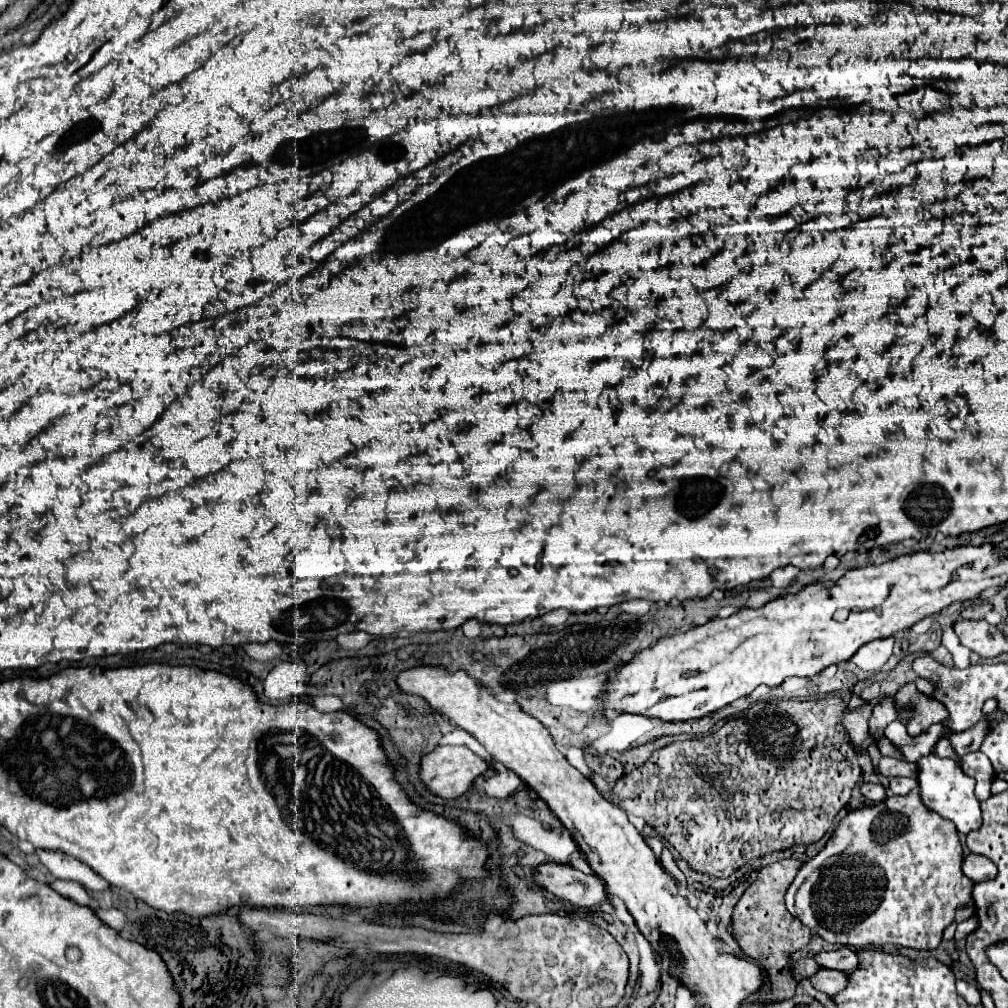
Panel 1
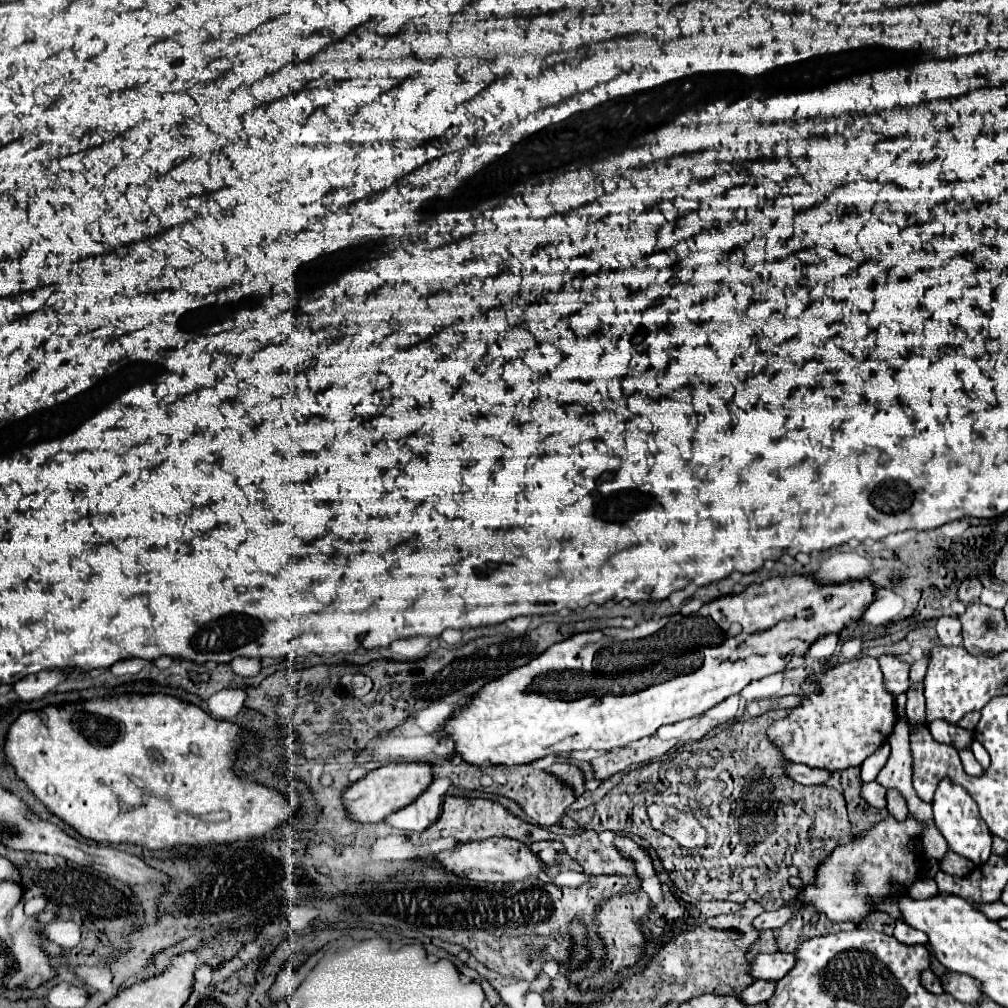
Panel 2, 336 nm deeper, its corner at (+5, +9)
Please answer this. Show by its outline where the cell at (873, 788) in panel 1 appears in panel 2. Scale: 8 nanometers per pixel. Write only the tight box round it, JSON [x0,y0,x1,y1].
[785,762,831,784]

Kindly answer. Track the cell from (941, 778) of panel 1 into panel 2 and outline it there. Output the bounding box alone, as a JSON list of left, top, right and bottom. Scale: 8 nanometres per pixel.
[933,778,993,866]

